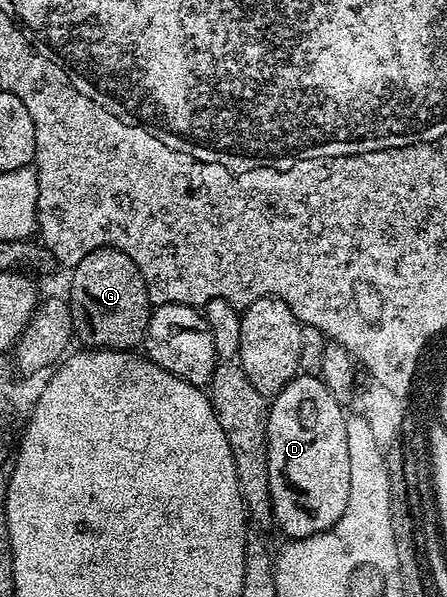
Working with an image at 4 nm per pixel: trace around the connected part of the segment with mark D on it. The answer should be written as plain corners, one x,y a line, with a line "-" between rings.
297,374
271,400
268,409
268,472
270,473
270,493
280,495
300,495
304,507
296,507
292,515
277,514
275,526
288,534
289,540
305,539
317,535
331,527
346,513
350,501
350,445
346,433
346,411
326,389
324,380
315,374

